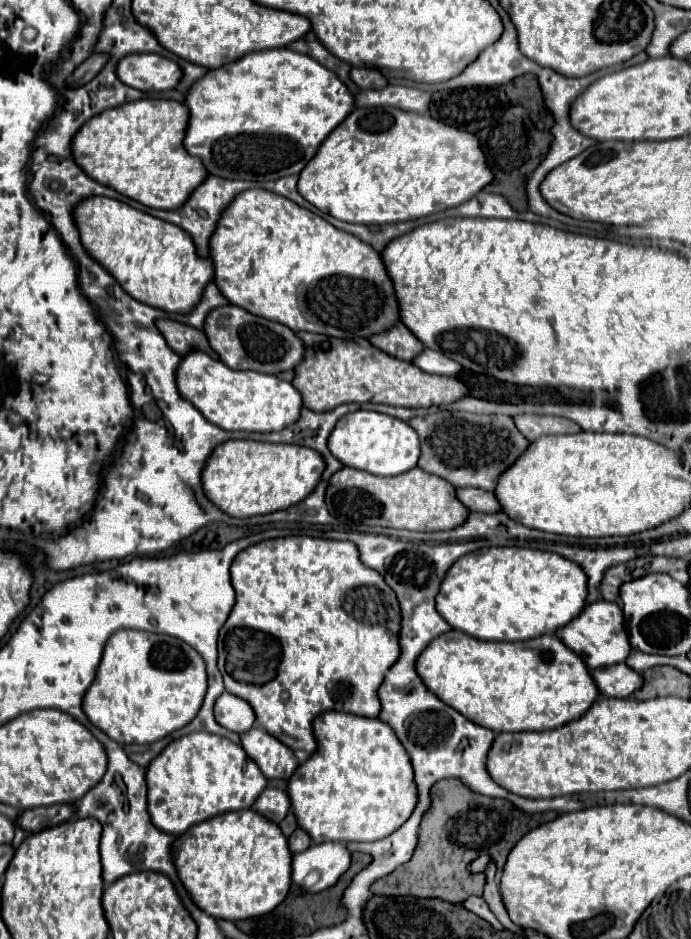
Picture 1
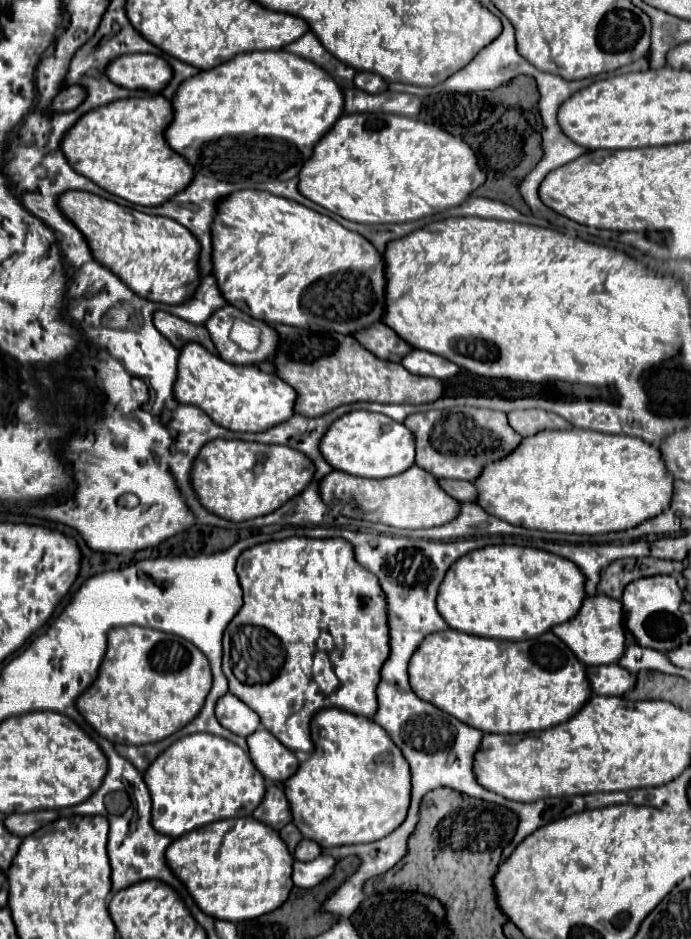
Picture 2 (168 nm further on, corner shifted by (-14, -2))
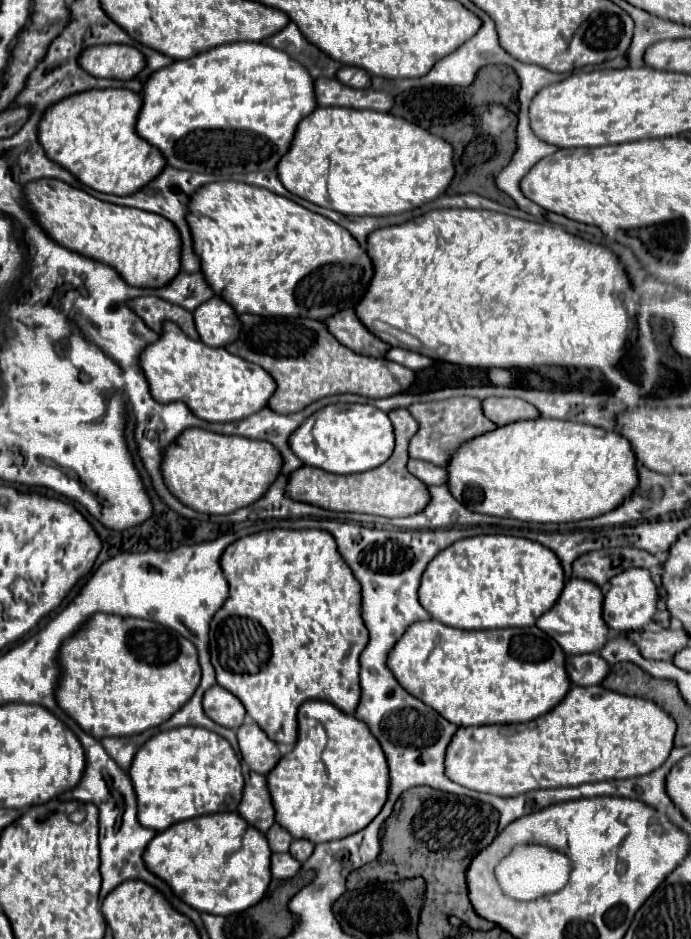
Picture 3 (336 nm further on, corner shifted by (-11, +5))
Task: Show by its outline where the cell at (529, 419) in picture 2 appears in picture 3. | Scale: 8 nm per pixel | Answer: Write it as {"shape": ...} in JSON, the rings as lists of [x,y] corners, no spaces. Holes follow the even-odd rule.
{"shape":[[[484,398],[482,412],[496,426],[504,426],[508,422],[528,420],[528,418],[540,416],[532,404],[528,404],[520,398]]]}

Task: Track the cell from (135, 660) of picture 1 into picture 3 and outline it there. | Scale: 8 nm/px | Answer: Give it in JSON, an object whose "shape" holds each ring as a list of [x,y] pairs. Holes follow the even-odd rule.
{"shape":[[[96,612],[76,634],[62,642],[58,662],[62,676],[56,688],[56,704],[84,732],[98,740],[106,736],[134,736],[166,722],[192,698],[200,684],[200,666],[194,644],[166,626],[142,618]]]}

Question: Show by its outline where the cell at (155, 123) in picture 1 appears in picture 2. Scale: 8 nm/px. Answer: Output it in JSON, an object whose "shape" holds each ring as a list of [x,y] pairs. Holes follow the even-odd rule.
{"shape":[[[163,95],[113,101],[109,105],[103,105],[83,115],[65,135],[61,149],[77,173],[83,173],[87,179],[91,179],[105,191],[137,205],[163,205],[169,197],[175,197],[177,193],[185,191],[195,177],[193,165],[183,155],[175,153],[165,139],[165,131],[167,131],[167,125],[171,125],[173,115],[175,115],[173,103],[165,99]]]}

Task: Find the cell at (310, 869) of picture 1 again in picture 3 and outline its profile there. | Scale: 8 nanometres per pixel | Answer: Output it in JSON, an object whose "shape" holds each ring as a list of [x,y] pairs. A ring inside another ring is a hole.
{"shape":[[[288,852],[286,854],[272,854],[270,856],[270,872],[272,872],[272,878],[286,880],[286,878],[292,878],[298,870],[300,870],[300,862],[294,860]]]}

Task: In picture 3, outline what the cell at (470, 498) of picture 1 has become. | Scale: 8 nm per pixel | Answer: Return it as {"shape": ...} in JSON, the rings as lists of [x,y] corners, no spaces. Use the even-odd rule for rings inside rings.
{"shape":[[[408,460],[408,472],[414,474],[418,480],[422,480],[424,484],[446,484],[446,470],[442,466],[434,466],[428,464],[424,460]]]}

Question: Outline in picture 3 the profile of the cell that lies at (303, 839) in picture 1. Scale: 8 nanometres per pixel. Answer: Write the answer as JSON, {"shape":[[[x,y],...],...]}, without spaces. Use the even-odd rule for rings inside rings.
{"shape":[[[292,840],[290,854],[292,854],[292,858],[296,858],[298,862],[304,862],[304,860],[308,860],[308,856],[312,854],[312,848],[314,848],[314,844],[308,842],[308,840]]]}

